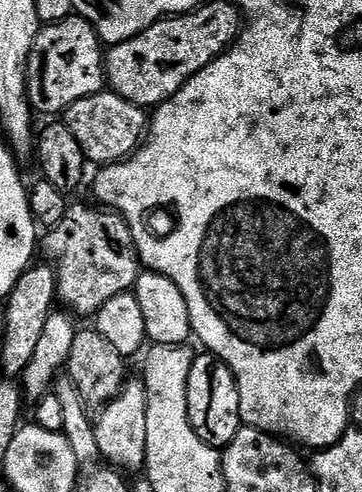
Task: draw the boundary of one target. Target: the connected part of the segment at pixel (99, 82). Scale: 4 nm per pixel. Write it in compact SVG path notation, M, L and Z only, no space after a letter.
M71 16L39 29L30 62L26 65L26 91L31 107L39 115L61 115L69 106L76 104L76 100L103 93L106 85L104 43L87 18Z

